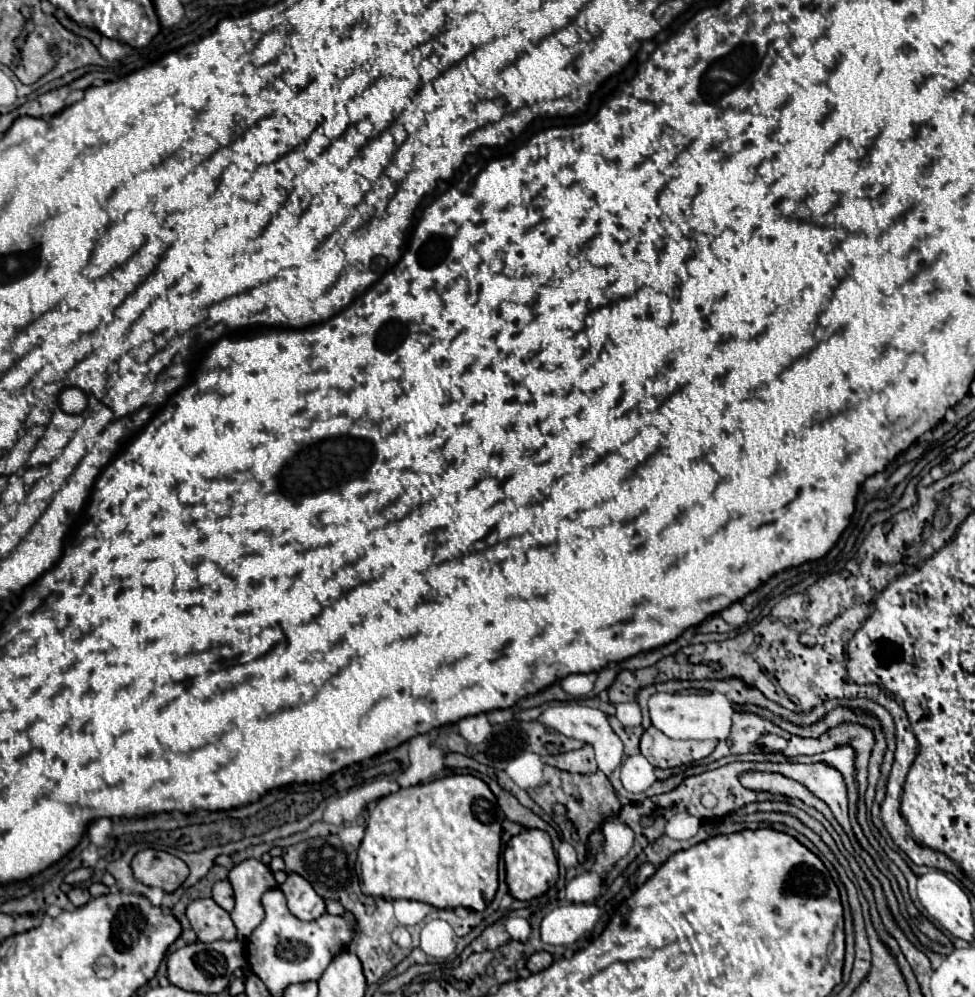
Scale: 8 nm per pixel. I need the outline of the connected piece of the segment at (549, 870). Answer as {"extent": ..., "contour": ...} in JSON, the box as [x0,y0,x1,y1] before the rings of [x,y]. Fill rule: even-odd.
{"extent":[503,829,559,901],"contour":[[[521,829],[519,835],[509,839],[505,853],[503,853],[503,859],[505,859],[505,869],[507,869],[509,893],[515,899],[527,901],[527,899],[539,897],[545,891],[549,891],[559,879],[557,857],[555,857],[555,851],[553,851],[551,837],[541,829]]]}

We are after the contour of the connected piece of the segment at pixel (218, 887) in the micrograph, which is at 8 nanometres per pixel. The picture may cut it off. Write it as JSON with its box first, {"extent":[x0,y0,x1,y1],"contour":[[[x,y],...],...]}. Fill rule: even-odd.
{"extent":[213,881,235,911],"contour":[[[219,881],[213,885],[213,901],[223,907],[225,911],[231,911],[235,901],[233,901],[233,887],[229,881]]]}

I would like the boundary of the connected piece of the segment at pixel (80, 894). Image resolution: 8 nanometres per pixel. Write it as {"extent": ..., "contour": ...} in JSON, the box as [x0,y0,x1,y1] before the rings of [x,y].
{"extent":[67,885,91,907],"contour":[[[75,885],[75,887],[67,893],[67,897],[69,897],[69,901],[71,901],[75,907],[81,907],[81,905],[85,905],[85,903],[91,899],[91,895],[89,895],[89,891],[87,891],[85,885]]]}

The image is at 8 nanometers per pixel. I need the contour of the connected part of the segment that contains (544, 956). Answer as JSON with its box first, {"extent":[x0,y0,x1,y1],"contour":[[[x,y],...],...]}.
{"extent":[527,951,553,973],"contour":[[[547,951],[533,953],[533,955],[529,957],[529,961],[527,961],[527,969],[529,969],[531,973],[539,973],[539,971],[543,971],[545,967],[549,967],[551,961],[553,961],[553,957],[551,957]]]}

